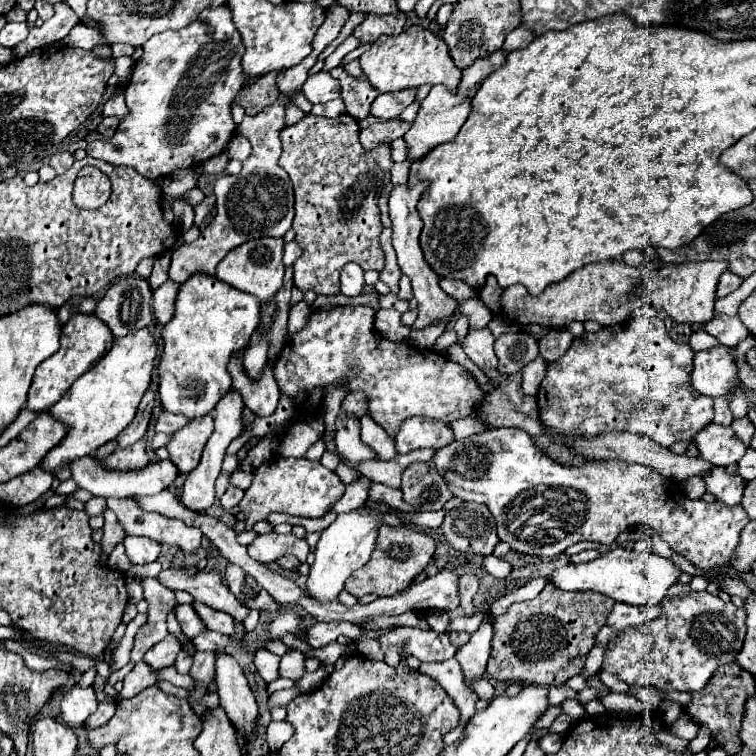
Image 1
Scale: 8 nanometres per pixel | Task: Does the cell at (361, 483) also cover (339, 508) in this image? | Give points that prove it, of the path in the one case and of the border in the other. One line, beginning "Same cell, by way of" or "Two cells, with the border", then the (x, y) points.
Same cell, by way of (355, 500)

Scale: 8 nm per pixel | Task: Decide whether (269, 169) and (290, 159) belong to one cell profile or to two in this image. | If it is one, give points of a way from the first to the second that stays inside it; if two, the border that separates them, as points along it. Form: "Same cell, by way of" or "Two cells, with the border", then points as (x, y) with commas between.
Two cells, with the border (286, 126), (280, 133), (282, 154), (278, 163), (289, 174), (289, 178), (293, 183), (295, 213), (292, 227)

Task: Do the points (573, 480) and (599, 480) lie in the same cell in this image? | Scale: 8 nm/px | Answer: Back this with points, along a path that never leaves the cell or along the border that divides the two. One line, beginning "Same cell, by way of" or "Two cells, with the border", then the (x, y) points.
Same cell, by way of (574, 482)

